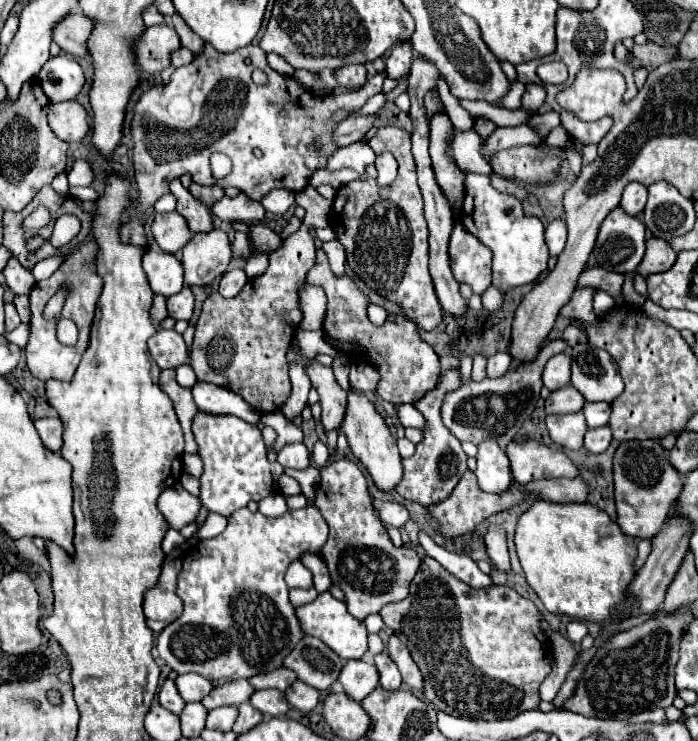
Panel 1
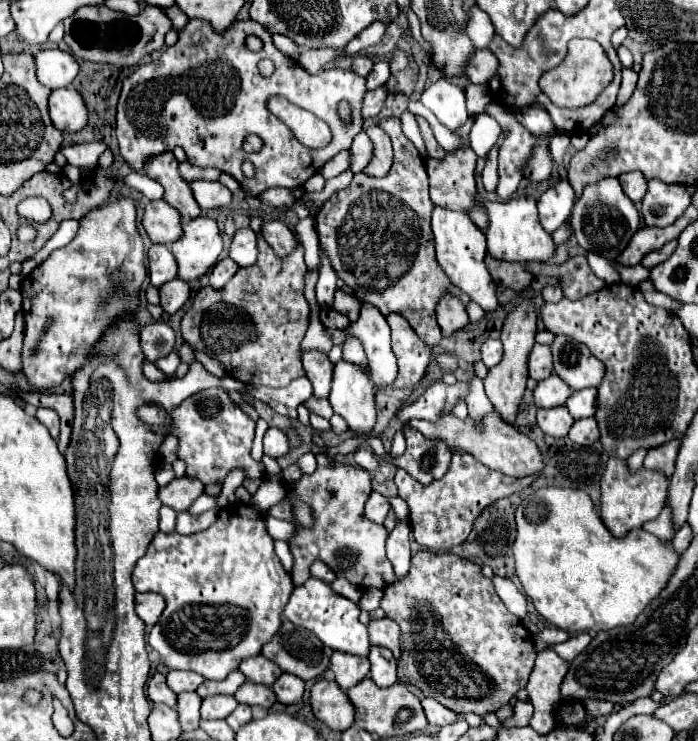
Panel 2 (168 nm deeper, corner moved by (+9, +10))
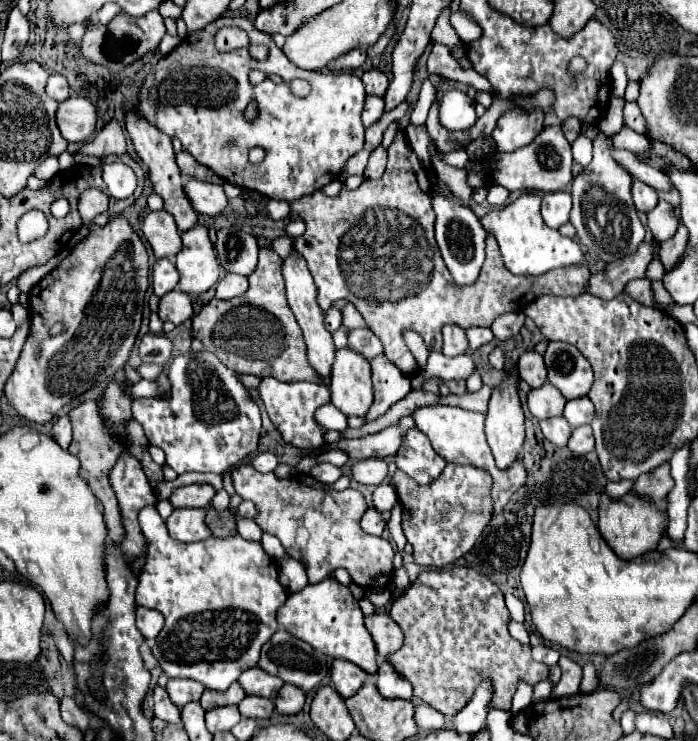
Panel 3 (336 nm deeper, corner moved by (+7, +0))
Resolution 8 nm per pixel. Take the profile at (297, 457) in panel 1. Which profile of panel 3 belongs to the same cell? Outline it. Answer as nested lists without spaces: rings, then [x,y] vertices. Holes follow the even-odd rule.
[[[262,452],[262,454],[254,456],[252,466],[254,466],[258,472],[274,472],[274,468],[278,466],[278,458],[276,458],[276,454],[272,454],[272,452]]]

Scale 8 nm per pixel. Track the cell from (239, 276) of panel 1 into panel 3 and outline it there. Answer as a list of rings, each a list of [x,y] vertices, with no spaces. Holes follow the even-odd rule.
[[[226,274],[218,284],[216,284],[216,298],[234,298],[244,294],[248,288],[248,278],[238,276],[238,274]]]

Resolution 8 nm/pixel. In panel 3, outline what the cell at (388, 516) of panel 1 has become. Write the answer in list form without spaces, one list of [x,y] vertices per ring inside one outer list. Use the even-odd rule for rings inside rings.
[[[374,506],[366,510],[366,514],[362,516],[360,524],[362,524],[362,530],[366,534],[374,534],[374,536],[380,536],[384,532],[384,528],[386,528],[386,520],[382,518],[382,514]]]

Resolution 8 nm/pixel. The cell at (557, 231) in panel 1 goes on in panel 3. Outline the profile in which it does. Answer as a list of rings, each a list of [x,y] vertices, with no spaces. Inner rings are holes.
[[[558,190],[544,194],[542,198],[542,218],[552,230],[558,230],[562,224],[570,220],[570,210],[572,210],[572,200],[570,192]]]

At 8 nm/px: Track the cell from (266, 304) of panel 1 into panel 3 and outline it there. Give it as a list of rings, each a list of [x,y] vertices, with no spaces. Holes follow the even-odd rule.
[[[260,248],[258,266],[250,274],[250,286],[242,296],[230,300],[210,300],[192,318],[192,338],[204,344],[224,366],[238,374],[272,376],[280,382],[318,382],[314,370],[306,360],[306,344],[302,330],[290,312],[284,294],[284,280],[280,274],[282,258],[270,248]]]

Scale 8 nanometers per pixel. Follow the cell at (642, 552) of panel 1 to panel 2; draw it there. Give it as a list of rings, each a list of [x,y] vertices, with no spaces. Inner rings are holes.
[[[664,506],[664,510],[660,512],[660,516],[656,520],[646,522],[642,528],[658,538],[664,538],[664,540],[672,540],[676,534],[676,528],[672,526],[672,512],[668,510],[668,506]]]

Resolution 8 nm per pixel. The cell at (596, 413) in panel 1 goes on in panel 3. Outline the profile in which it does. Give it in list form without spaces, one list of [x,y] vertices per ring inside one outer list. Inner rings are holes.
[[[586,396],[576,398],[576,400],[568,400],[568,404],[564,408],[564,418],[570,422],[572,428],[582,426],[582,424],[590,424],[594,418],[594,404]]]

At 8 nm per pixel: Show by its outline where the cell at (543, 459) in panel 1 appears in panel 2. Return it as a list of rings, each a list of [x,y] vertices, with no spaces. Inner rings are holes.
[[[496,412],[486,414],[480,422],[472,420],[470,416],[466,420],[456,418],[454,414],[442,414],[436,422],[428,422],[428,420],[412,420],[406,426],[416,428],[418,432],[422,432],[428,438],[436,438],[442,440],[448,450],[452,452],[468,452],[472,454],[478,462],[482,462],[484,466],[498,470],[506,476],[516,476],[516,478],[524,478],[524,476],[532,476],[536,472],[542,470],[544,460],[542,454],[538,450],[538,446],[522,432],[518,432],[514,426],[500,422],[500,416]]]

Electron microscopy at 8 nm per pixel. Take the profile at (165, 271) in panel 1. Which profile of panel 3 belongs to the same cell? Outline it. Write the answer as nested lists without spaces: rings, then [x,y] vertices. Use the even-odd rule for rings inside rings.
[[[160,258],[152,268],[152,288],[156,296],[164,296],[178,286],[178,270],[168,258]]]

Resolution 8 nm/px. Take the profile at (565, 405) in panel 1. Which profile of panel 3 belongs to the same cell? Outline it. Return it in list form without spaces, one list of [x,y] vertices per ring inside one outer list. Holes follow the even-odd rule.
[[[546,382],[536,390],[530,390],[528,394],[528,408],[532,416],[536,416],[538,420],[554,418],[562,414],[566,402],[568,400],[562,396],[562,392],[558,392],[558,388],[554,388],[550,382]]]

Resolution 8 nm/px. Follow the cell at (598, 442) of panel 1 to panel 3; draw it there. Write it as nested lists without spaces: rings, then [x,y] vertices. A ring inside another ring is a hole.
[[[578,426],[572,430],[572,438],[568,442],[568,448],[574,454],[586,454],[594,450],[594,436],[592,436],[592,428],[590,426]]]

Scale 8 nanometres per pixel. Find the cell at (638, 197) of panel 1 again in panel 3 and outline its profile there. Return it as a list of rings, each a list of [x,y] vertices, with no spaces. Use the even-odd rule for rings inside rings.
[[[634,180],[632,182],[632,200],[634,200],[634,206],[638,212],[650,212],[658,204],[658,194],[646,182]]]

